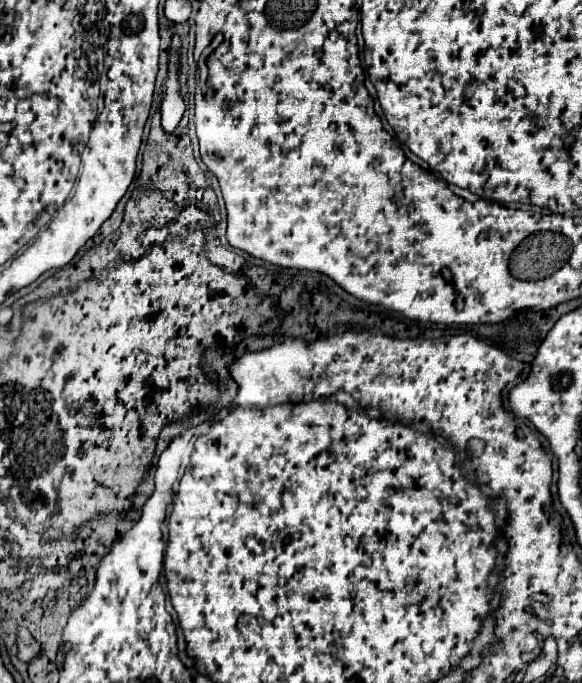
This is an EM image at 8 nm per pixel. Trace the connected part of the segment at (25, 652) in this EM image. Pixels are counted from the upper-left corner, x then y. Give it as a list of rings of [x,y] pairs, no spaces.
[[[20,628],[20,630],[18,630],[16,646],[18,646],[16,656],[18,656],[22,662],[30,662],[30,660],[32,660],[34,656],[38,656],[38,652],[40,652],[40,644],[32,638],[32,634],[30,634],[26,628]]]

